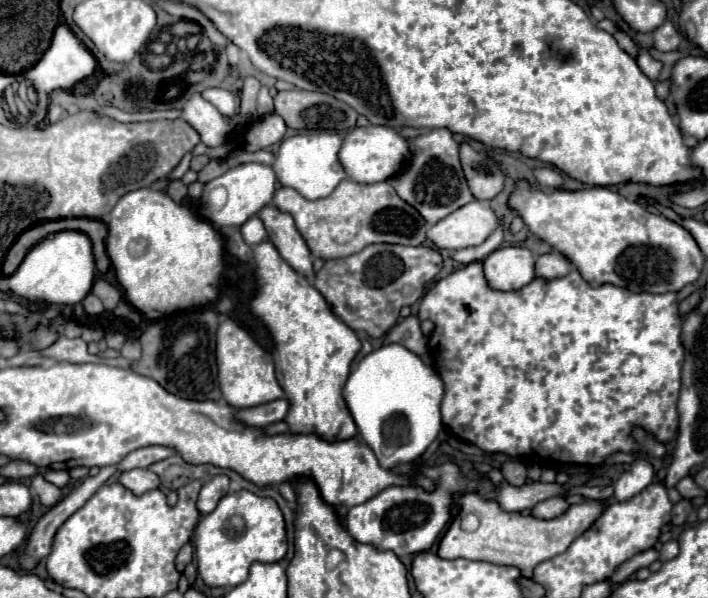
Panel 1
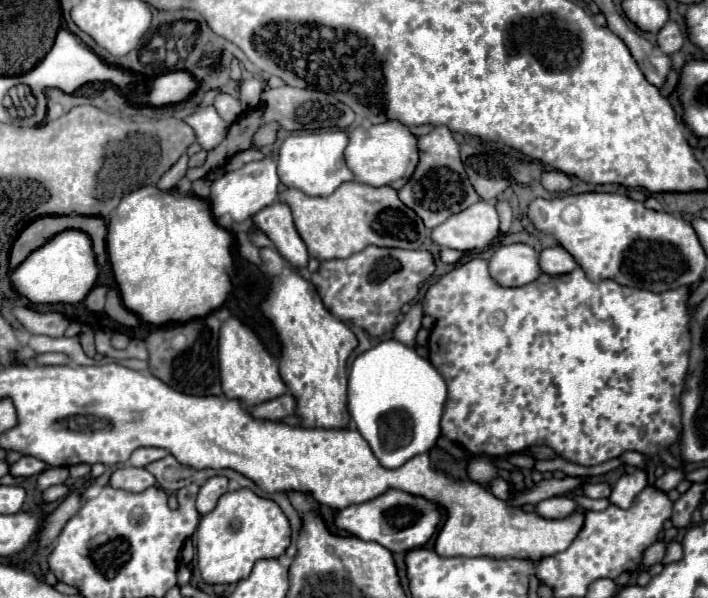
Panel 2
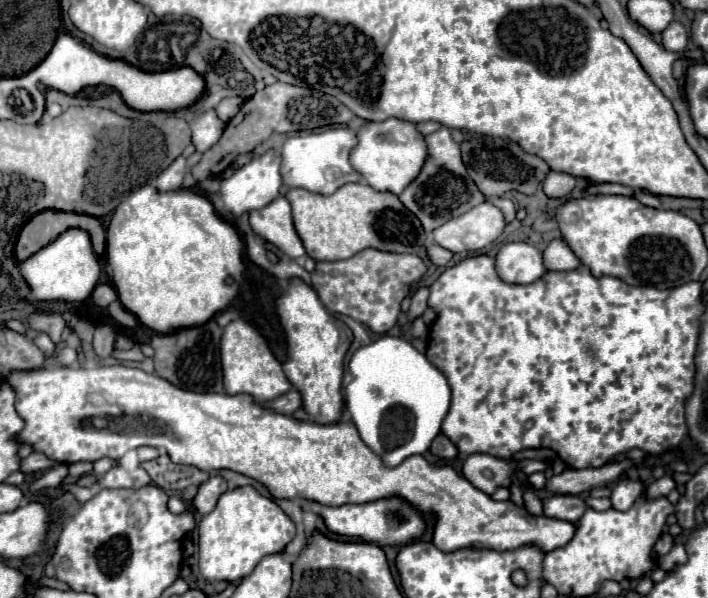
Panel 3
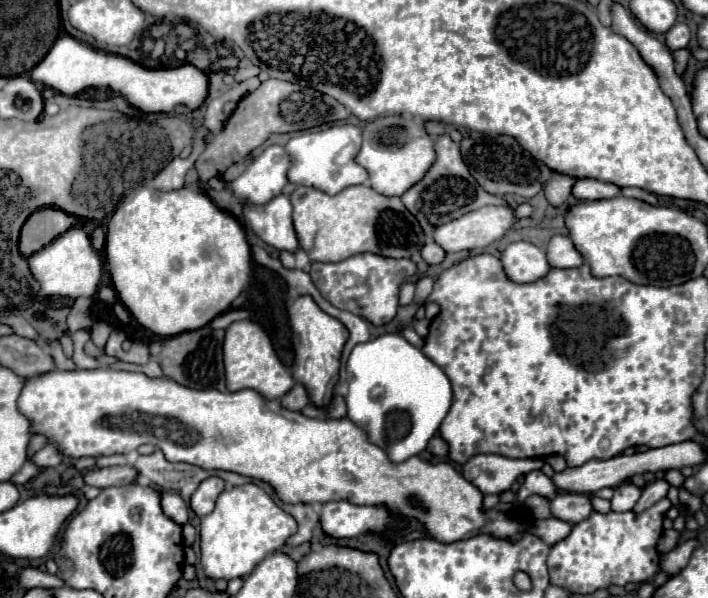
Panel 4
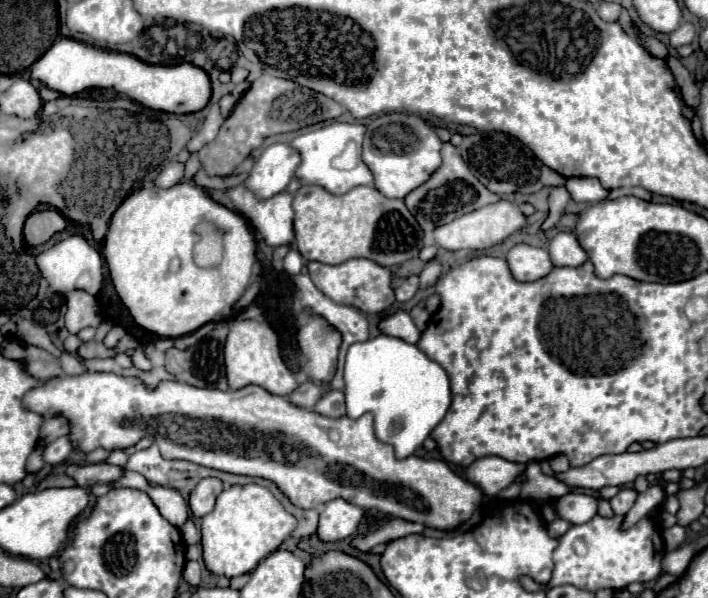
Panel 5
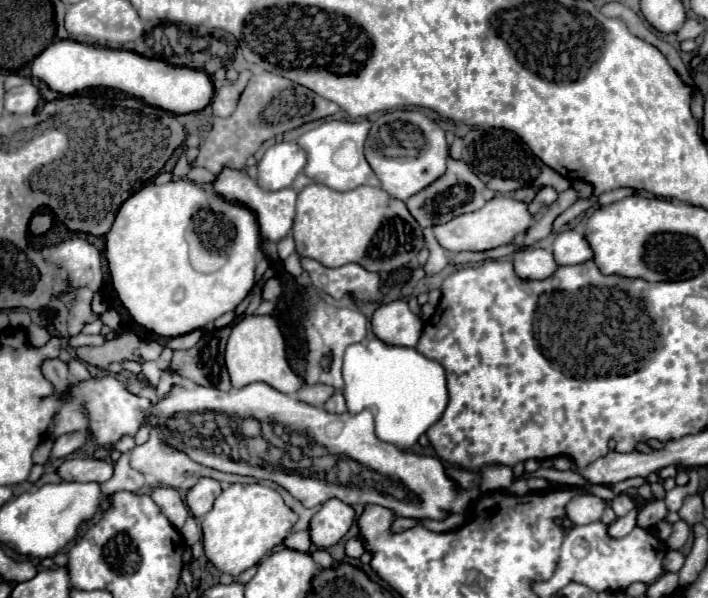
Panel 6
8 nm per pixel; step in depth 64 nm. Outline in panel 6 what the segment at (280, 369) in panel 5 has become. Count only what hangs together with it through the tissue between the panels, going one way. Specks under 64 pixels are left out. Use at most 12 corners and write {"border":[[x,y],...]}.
{"border":[[272,316],[232,324],[226,368],[234,388],[264,382],[294,394],[288,366]]}

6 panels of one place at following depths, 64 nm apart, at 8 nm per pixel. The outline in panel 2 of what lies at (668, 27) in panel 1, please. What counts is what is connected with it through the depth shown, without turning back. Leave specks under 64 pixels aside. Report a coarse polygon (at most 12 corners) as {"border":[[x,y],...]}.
{"border":[[676,22],[664,24],[656,42],[660,52],[672,54],[682,48],[684,36]]}

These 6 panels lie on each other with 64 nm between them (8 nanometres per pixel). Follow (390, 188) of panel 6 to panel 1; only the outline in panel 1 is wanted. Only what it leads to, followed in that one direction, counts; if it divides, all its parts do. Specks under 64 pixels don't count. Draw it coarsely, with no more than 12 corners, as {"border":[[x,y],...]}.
{"border":[[388,126],[354,128],[340,164],[376,184],[408,162],[408,142]]}

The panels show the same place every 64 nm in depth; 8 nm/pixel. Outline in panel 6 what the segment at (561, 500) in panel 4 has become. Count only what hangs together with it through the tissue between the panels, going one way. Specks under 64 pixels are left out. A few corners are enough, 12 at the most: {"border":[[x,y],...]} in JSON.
{"border":[[576,494],[566,504],[566,518],[576,526],[600,520],[606,502]]}

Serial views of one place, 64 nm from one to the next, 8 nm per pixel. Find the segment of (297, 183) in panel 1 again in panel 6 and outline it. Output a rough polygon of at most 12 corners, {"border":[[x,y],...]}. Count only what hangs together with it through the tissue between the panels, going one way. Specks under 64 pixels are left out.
{"border":[[330,120],[298,138],[304,174],[338,192],[378,186],[370,130]]}

